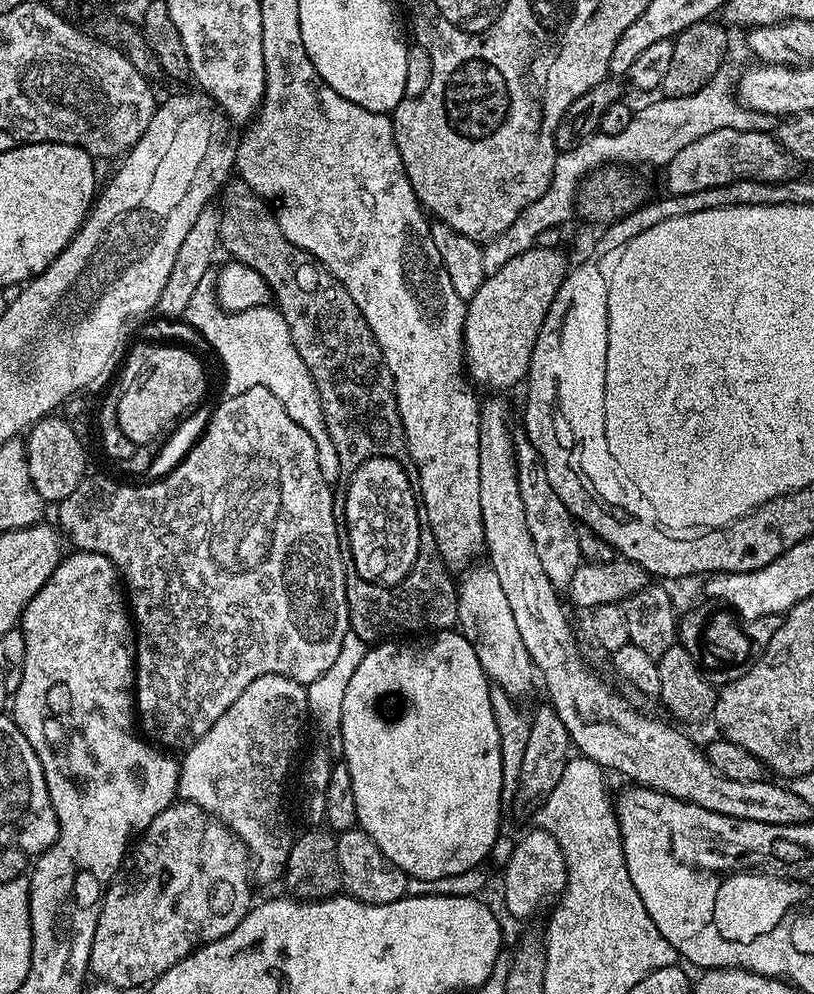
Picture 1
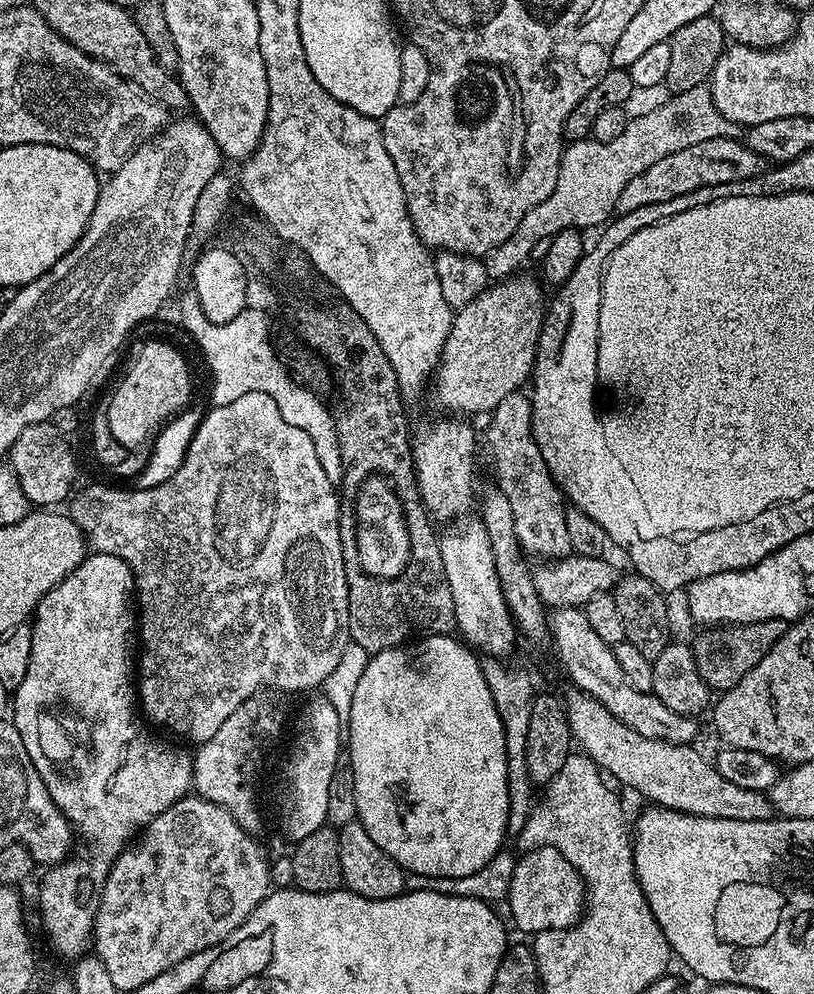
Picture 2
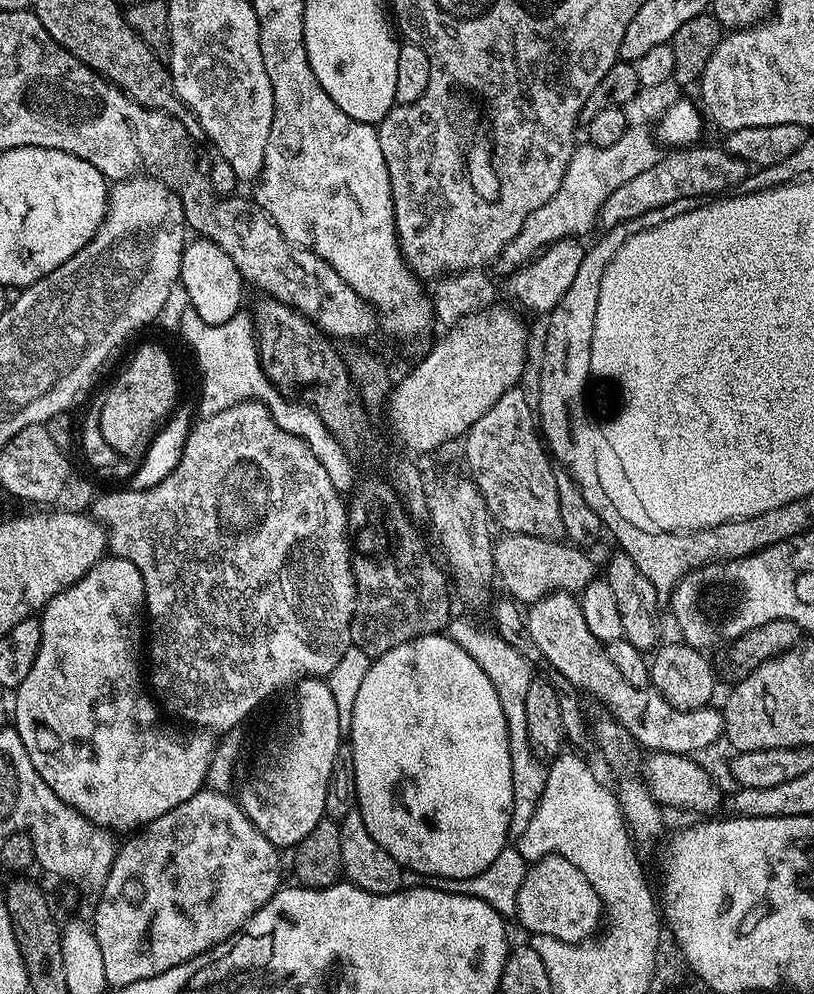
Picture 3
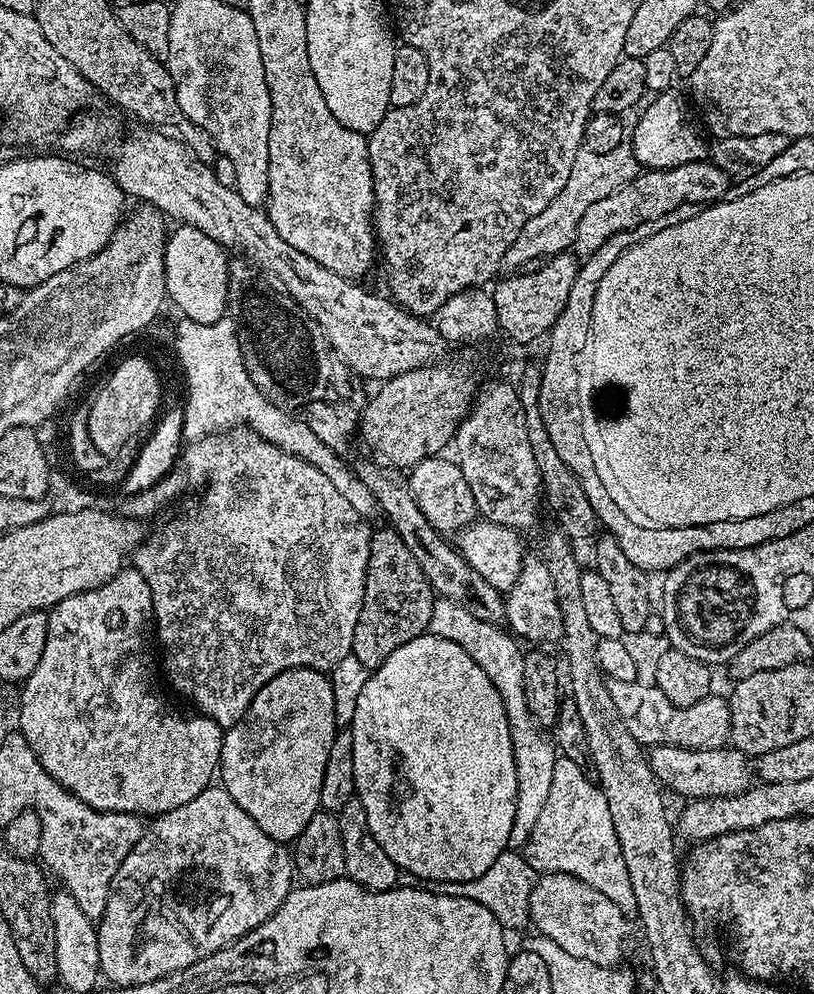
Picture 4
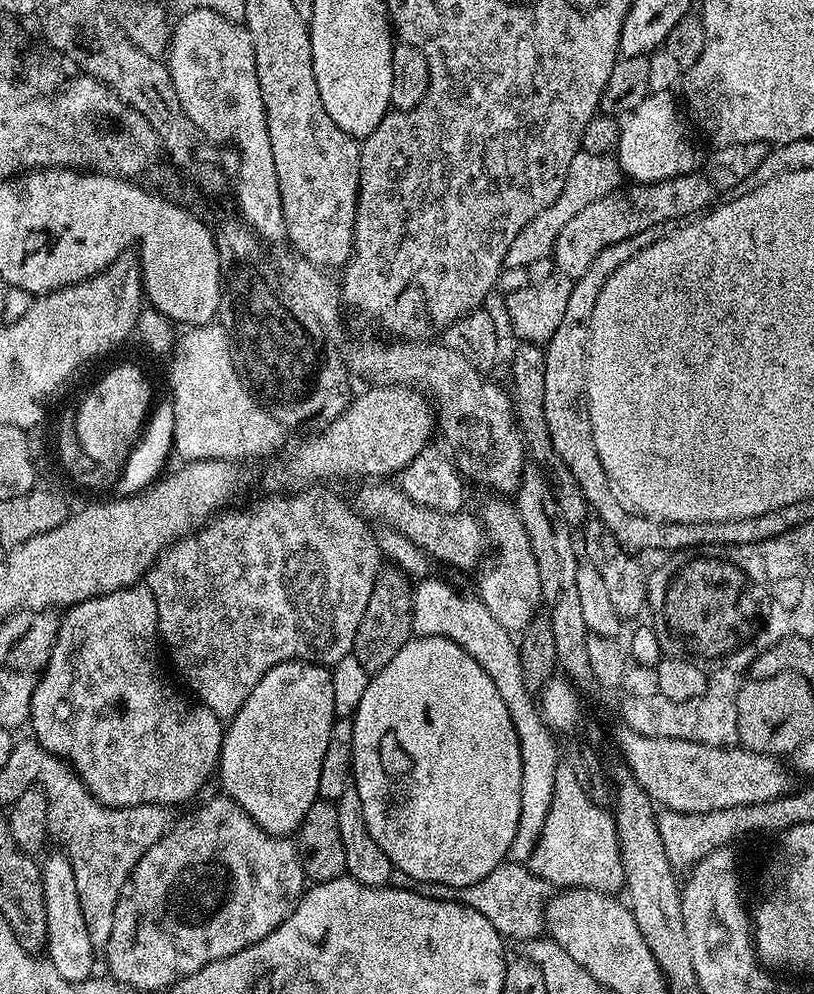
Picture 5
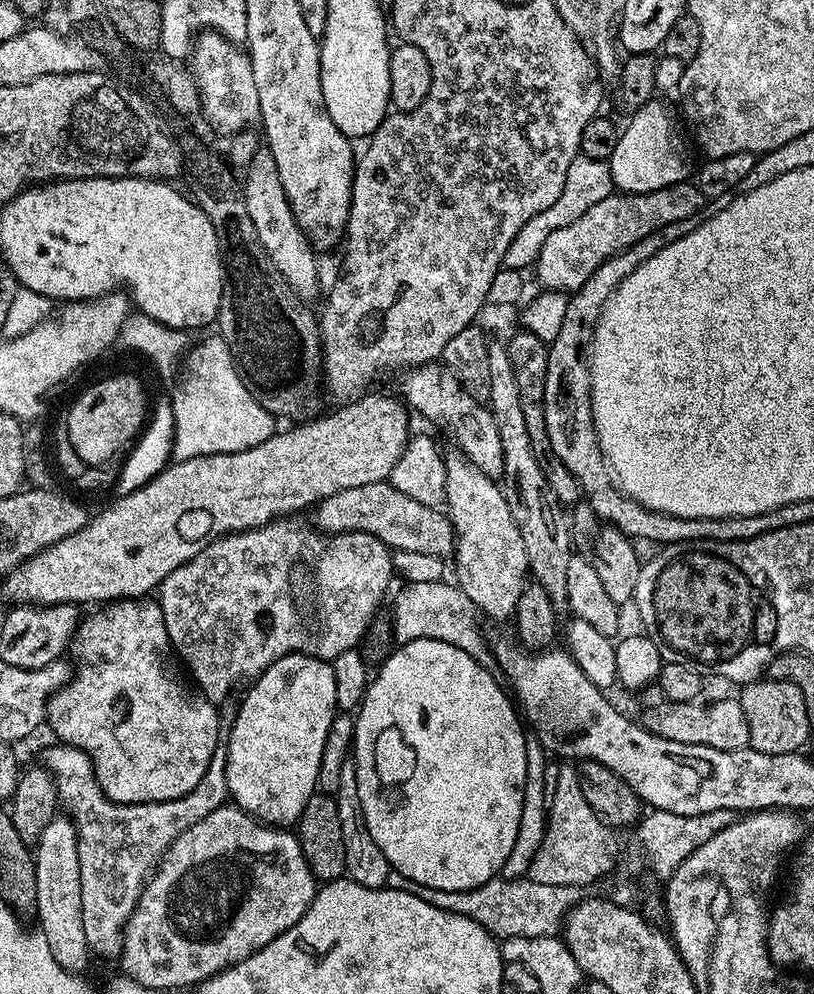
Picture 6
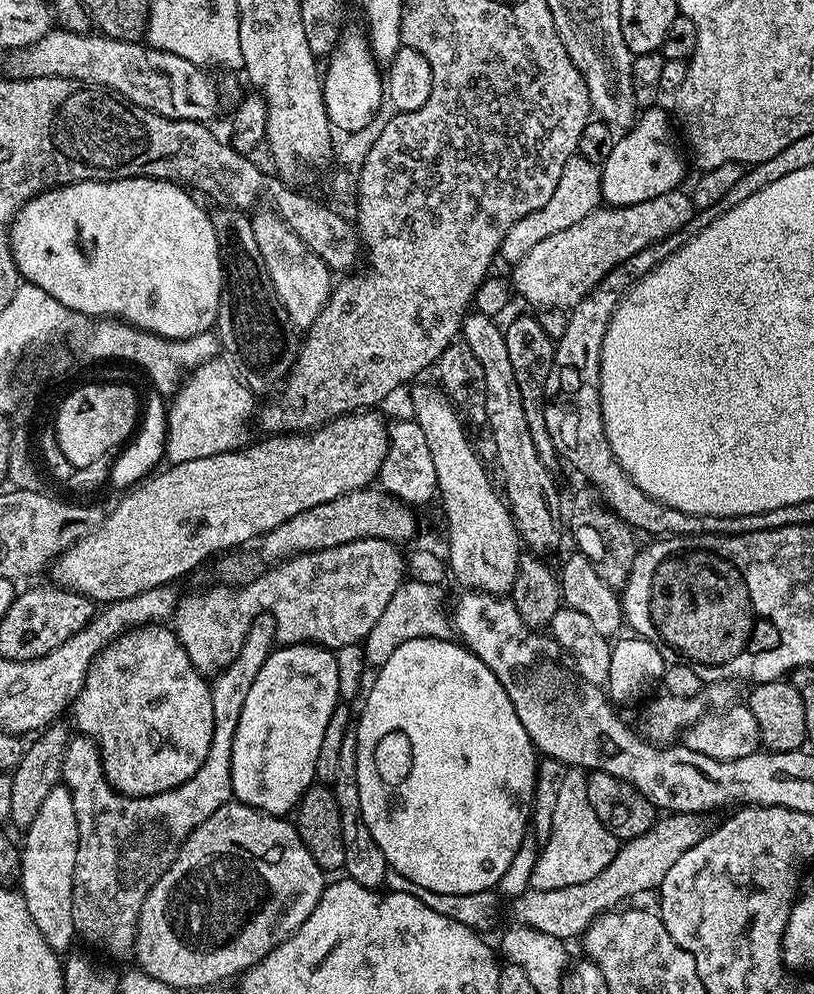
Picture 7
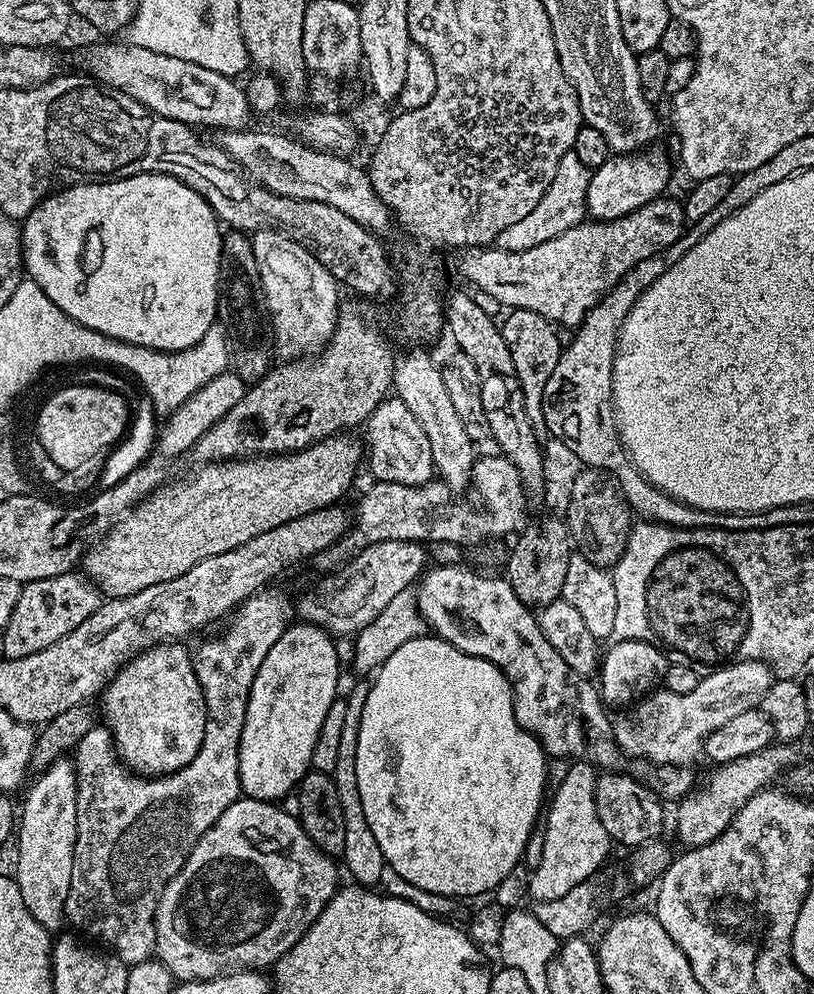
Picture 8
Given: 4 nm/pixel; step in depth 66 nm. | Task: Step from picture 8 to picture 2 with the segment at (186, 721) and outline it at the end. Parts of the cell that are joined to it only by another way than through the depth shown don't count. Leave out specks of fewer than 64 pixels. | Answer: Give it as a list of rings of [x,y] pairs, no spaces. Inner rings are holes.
[[[92,552],[85,555],[75,570],[62,582],[58,582],[38,602],[36,611],[30,620],[32,626],[32,645],[30,646],[30,666],[26,670],[26,678],[22,678],[22,686],[18,686],[14,693],[14,703],[10,708],[10,720],[15,724],[18,734],[22,738],[22,746],[26,746],[26,754],[30,754],[30,762],[38,770],[50,798],[58,806],[58,810],[72,825],[75,835],[84,839],[84,853],[81,856],[73,855],[71,858],[51,865],[40,884],[40,920],[44,923],[44,932],[48,935],[48,944],[60,956],[65,956],[68,962],[75,961],[89,951],[90,941],[94,936],[96,926],[96,911],[100,905],[100,892],[104,889],[104,883],[108,877],[108,871],[112,869],[112,863],[120,856],[125,848],[129,847],[137,839],[139,833],[147,828],[158,814],[170,810],[174,802],[183,800],[189,795],[192,788],[192,757],[191,751],[184,748],[175,748],[156,736],[151,736],[140,725],[141,717],[138,715],[138,688],[134,683],[134,677],[138,672],[138,656],[132,653],[134,648],[134,633],[138,628],[138,616],[134,611],[134,581],[130,566],[122,558],[114,554],[102,554]]]

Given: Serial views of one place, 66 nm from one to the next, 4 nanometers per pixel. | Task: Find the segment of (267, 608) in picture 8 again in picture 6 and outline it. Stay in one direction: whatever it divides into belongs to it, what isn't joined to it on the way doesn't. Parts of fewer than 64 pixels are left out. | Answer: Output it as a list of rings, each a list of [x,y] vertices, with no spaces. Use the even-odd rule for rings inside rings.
[[[52,742],[44,752],[43,767],[51,773],[59,807],[64,807],[68,820],[76,828],[78,874],[82,930],[93,957],[115,961],[124,941],[124,923],[150,873],[159,865],[170,845],[194,822],[221,807],[229,799],[224,763],[227,751],[217,750],[210,766],[194,790],[178,798],[157,804],[119,804],[98,786],[87,754],[69,744]]]

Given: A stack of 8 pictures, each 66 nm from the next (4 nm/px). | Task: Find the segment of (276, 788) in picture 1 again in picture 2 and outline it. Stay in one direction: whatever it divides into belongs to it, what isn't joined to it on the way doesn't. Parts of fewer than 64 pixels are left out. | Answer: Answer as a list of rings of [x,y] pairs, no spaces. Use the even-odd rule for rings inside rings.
[[[271,691],[257,692],[222,726],[218,734],[195,749],[192,757],[192,788],[195,795],[222,806],[247,832],[259,833],[260,804],[256,801],[256,779],[264,751],[284,732],[284,712]]]

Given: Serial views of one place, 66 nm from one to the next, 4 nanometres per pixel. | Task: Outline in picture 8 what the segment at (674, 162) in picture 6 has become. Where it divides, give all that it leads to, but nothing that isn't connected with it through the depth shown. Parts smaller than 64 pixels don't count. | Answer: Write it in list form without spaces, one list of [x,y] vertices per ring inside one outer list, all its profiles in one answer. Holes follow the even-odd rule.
[[[650,151],[610,156],[602,166],[593,169],[585,200],[585,211],[591,219],[625,217],[665,193],[663,191],[670,180],[670,162],[662,153]]]

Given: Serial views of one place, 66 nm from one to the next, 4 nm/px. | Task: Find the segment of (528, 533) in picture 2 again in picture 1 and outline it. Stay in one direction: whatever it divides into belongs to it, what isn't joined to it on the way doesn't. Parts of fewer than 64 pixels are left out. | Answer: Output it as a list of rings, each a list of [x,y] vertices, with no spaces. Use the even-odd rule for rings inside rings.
[[[527,442],[521,443],[518,448],[518,475],[522,502],[526,510],[526,526],[530,530],[530,538],[534,538],[534,548],[543,569],[557,585],[569,585],[584,560],[582,550],[579,549],[578,521],[564,505],[562,498],[554,494],[554,486],[550,486],[543,464],[532,445]]]

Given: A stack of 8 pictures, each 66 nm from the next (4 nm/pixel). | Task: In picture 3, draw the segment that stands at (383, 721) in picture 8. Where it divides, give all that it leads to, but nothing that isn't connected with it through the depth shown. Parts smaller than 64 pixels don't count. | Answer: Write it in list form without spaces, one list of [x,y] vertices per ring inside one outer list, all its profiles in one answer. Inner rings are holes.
[[[446,634],[420,636],[417,640],[411,640],[402,646],[394,646],[394,650],[386,650],[386,654],[375,657],[369,663],[366,670],[366,678],[362,678],[362,686],[358,689],[358,699],[354,701],[350,743],[352,746],[352,757],[354,758],[356,802],[359,812],[362,814],[362,822],[366,822],[366,830],[370,830],[370,838],[374,838],[374,842],[378,842],[378,846],[382,846],[382,850],[386,850],[386,854],[390,854],[390,858],[397,860],[401,869],[417,872],[425,877],[436,876],[440,880],[465,880],[466,878],[474,878],[478,874],[482,874],[482,870],[486,870],[486,866],[490,866],[490,862],[494,862],[494,858],[498,858],[498,854],[502,854],[502,850],[509,847],[510,837],[508,831],[510,830],[510,814],[514,810],[514,782],[510,782],[510,746],[508,745],[506,718],[502,714],[502,702],[498,702],[498,690],[494,686],[494,682],[490,682],[490,678],[486,678],[485,672],[482,671],[482,666],[478,666],[478,662],[474,662],[474,658],[470,658],[470,654],[466,654],[466,650],[462,650],[462,646],[455,644]]]

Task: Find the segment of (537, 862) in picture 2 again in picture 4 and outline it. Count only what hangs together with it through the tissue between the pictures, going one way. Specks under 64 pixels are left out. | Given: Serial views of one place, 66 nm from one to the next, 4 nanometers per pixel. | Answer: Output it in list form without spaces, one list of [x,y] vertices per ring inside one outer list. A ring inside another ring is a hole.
[[[545,872],[536,881],[530,894],[528,919],[531,927],[550,942],[558,942],[566,954],[594,962],[603,968],[614,968],[624,956],[624,939],[628,936],[625,909],[610,902],[606,894],[598,894],[594,886],[586,886],[578,878],[565,872]]]

